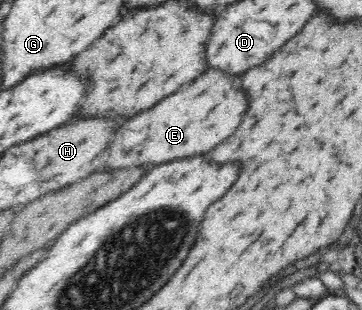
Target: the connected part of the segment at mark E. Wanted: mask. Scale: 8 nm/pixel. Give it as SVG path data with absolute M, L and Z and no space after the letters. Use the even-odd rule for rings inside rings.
M208 69L188 83L188 87L180 87L180 91L168 95L162 103L156 103L156 107L128 119L116 131L116 137L108 147L110 159L106 161L106 169L130 165L148 169L177 159L204 155L238 129L246 109L248 99L242 91L240 77Z

